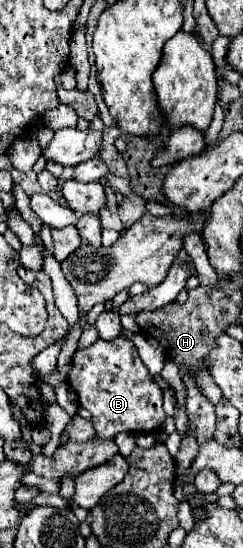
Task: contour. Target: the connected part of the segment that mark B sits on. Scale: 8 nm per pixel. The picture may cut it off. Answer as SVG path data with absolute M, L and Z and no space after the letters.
M125 336L113 342L97 340L85 350L77 350L69 370L69 384L77 394L77 402L91 412L91 422L99 438L115 438L119 432L155 432L167 418L159 384L139 358L135 344Z

